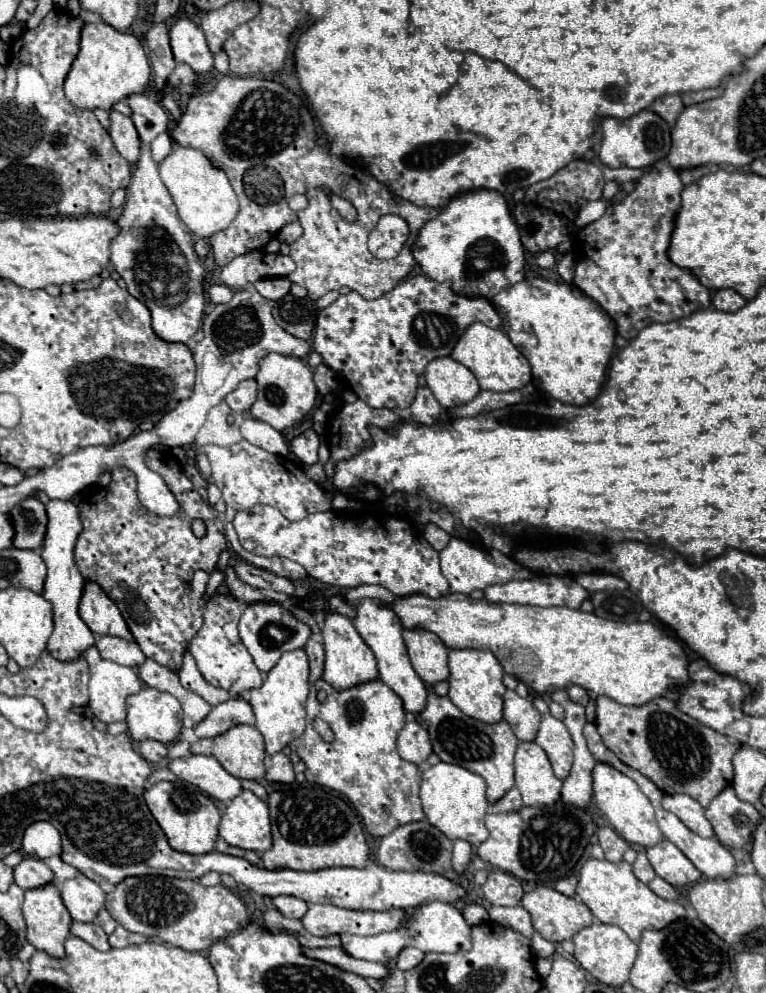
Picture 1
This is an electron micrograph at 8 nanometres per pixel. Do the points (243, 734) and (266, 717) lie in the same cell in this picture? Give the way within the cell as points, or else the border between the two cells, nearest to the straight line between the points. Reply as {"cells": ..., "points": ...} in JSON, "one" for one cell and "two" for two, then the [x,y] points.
{"cells":"two","points":[[254,725],[260,731],[260,734],[264,737],[264,746],[267,757]]}

